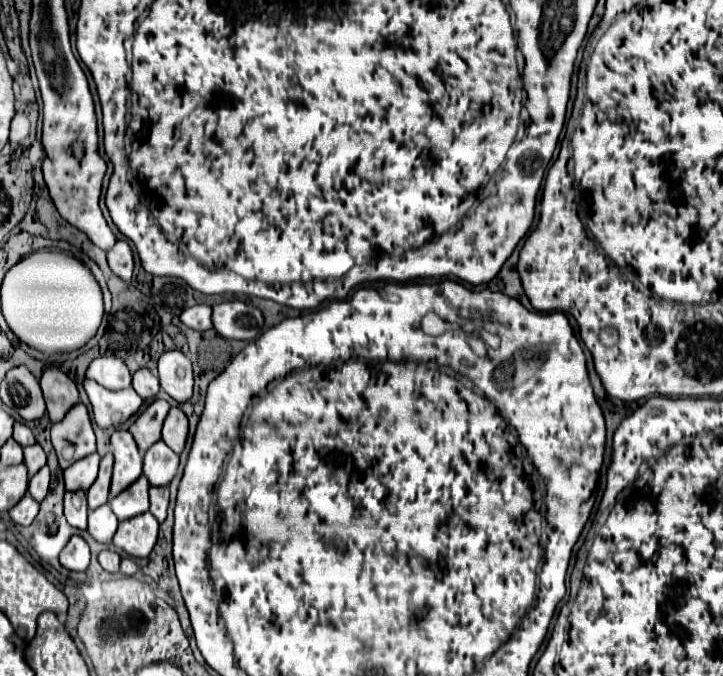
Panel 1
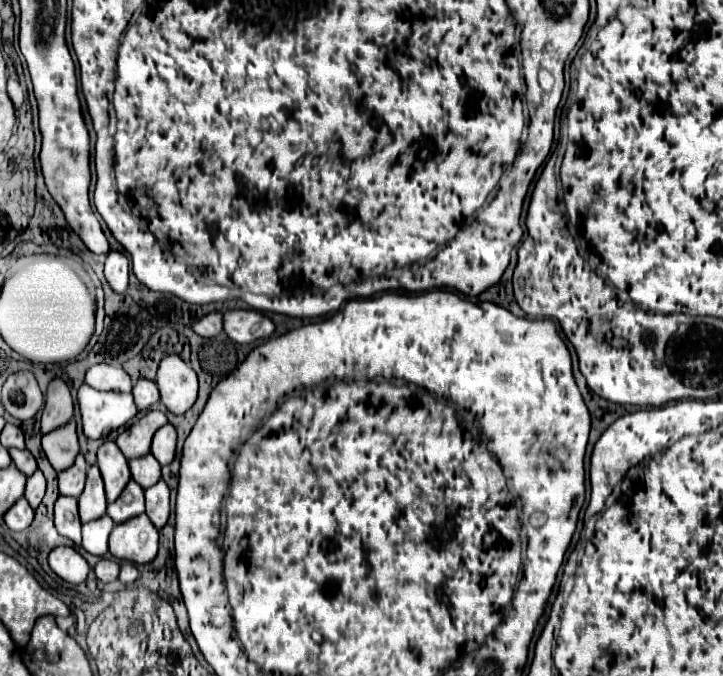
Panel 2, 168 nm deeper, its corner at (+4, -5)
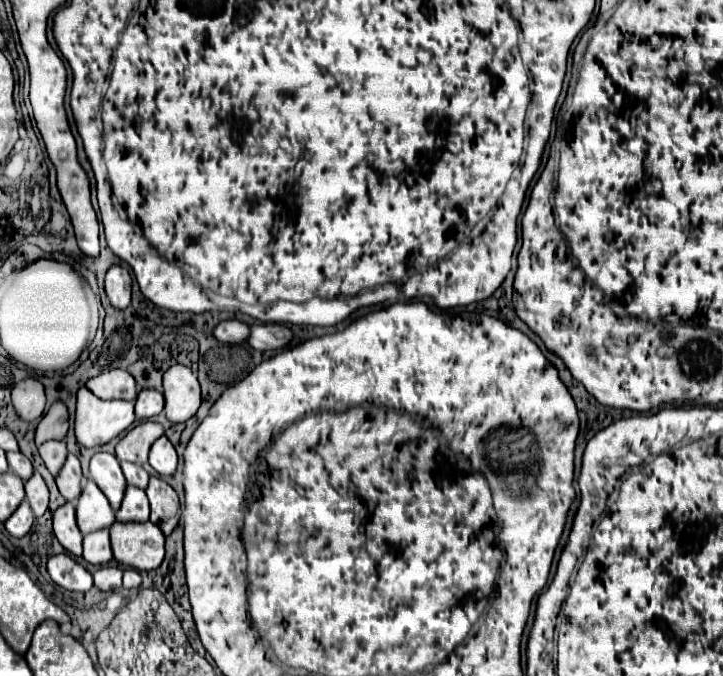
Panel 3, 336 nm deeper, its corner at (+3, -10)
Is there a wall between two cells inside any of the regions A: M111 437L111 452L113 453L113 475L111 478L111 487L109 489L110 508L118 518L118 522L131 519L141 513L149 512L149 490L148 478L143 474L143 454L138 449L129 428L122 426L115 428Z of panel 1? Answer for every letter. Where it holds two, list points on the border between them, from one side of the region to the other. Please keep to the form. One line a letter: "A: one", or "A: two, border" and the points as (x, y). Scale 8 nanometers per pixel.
A: two, border (142, 474), (120, 492), (110, 497)

